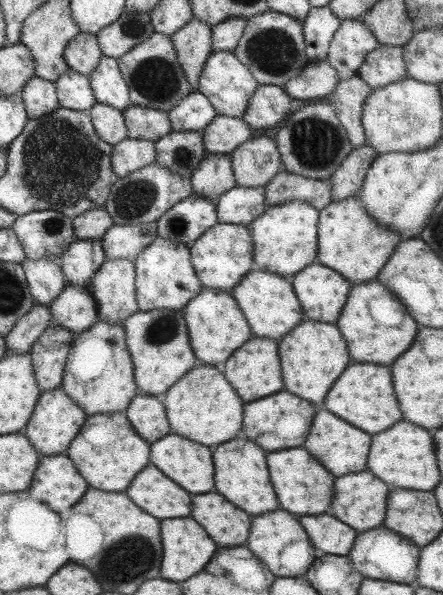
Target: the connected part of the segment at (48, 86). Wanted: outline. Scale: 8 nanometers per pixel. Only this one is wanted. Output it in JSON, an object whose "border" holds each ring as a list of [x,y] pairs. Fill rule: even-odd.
{"border":[[[33,77],[24,84],[19,95],[24,111],[31,119],[59,108],[53,82]]]}

